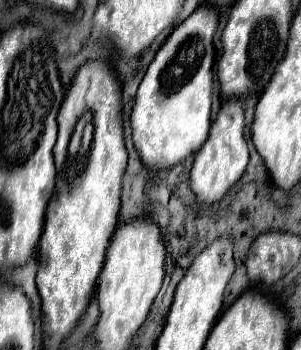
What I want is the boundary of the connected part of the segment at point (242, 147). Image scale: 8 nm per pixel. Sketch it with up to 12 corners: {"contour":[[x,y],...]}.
{"contour":[[223,104],[189,178],[199,202],[219,202],[249,162],[245,110]]}

